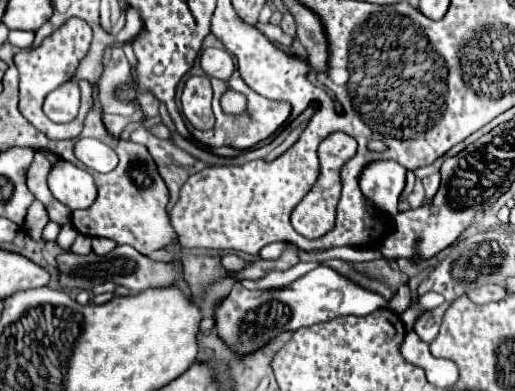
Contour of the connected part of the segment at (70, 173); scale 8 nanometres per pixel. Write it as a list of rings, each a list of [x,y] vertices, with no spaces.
[[[63,159],[51,167],[47,183],[53,197],[73,211],[89,207],[97,197],[97,187],[91,173]]]

